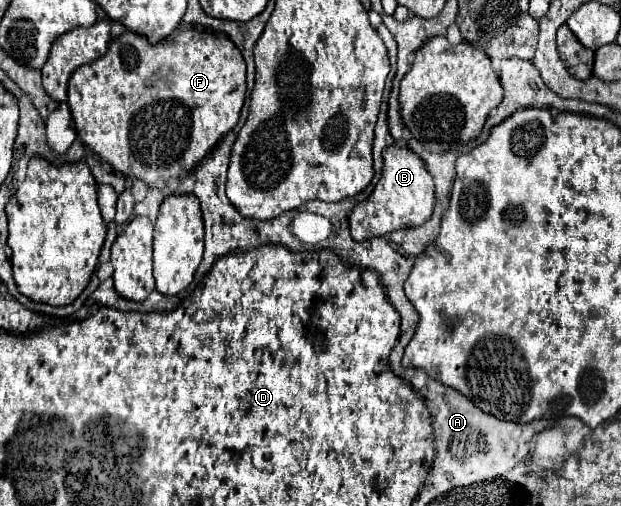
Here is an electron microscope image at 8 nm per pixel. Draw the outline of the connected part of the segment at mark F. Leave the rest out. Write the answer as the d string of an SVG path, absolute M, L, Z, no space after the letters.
M177 29L169 39L163 39L157 45L151 45L145 37L141 37L137 33L125 31L123 35L115 37L109 43L109 51L105 53L105 57L79 67L71 75L69 91L67 91L67 103L69 103L81 143L87 145L93 153L97 153L105 163L109 163L113 167L113 171L123 173L129 179L141 179L149 187L159 187L159 185L167 183L169 179L189 175L211 153L211 149L237 125L243 101L245 101L245 61L243 61L241 51L225 35L219 35L213 31L201 31L201 29Z

